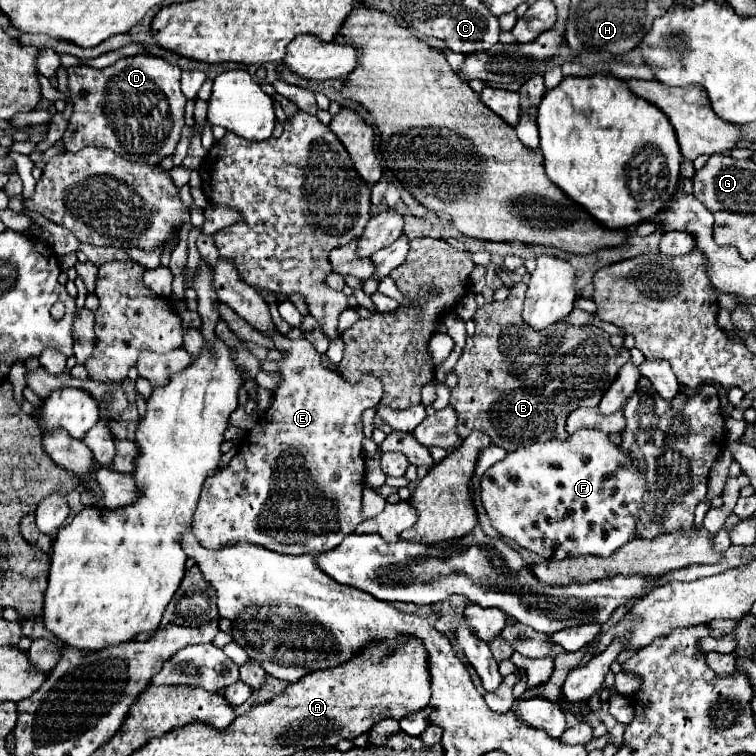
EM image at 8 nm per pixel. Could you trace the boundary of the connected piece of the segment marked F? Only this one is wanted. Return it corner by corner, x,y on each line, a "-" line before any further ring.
578,429
574,435
570,435
566,441
536,441
528,447
516,449
514,453
508,453
502,461
498,461
496,465
492,465
484,477
482,477
482,485
480,485
480,497
482,497
482,505
490,517
492,527
508,539
514,539
520,547
538,553
544,559
566,559
566,557
576,557
576,555
598,555
598,557
606,557
610,553
614,553
618,547
626,545
632,537
634,537
634,527
636,527
636,513
642,507
642,495
644,495
644,475
632,465
632,461
624,455
624,451
618,445
612,445
608,435
602,431
594,431
594,429

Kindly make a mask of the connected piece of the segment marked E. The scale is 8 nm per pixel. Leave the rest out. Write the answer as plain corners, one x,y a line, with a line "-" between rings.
218,259
216,267
214,267
214,291
218,295
218,301
220,303
226,303
234,313
238,313
246,323
250,323
256,331
260,331
262,335
270,337
274,341
274,347
278,351
284,353
282,359
278,359
278,375
280,375
280,383
276,385
276,389
272,391
274,393
274,401
272,401
272,407
264,413
262,417
262,423
256,423
250,431
248,431
248,439
244,439
238,447
238,453
232,457
230,465
222,471
216,471
214,475
210,475
206,481
204,481
204,487
202,487
202,493
200,493
200,501
198,501
198,509
194,513
194,519
192,519
192,533
202,541
204,547
210,547
210,549
218,549
218,547
224,547
236,539
248,539
250,543
256,543
256,545
262,545
270,551
276,551
276,553
286,553
286,555
316,555
316,553
324,553
324,551
330,551
334,547
338,547
338,543
342,543
342,539
350,533
354,533
354,527
364,521
362,519
362,489
364,489
364,457
362,457
362,439
364,439
364,433
362,433
362,413
364,409
368,407
376,407
380,397
382,397
382,383
372,377
372,375
364,375
360,383
356,385
350,385
346,379
342,379
338,373
330,371
328,367
322,365
322,359
320,359
320,353
314,349
314,345
308,341
308,339
288,339
284,337
282,333
278,333
278,329
274,327
272,323
272,317
268,313
268,305
266,301
262,299
262,295
258,295
258,291
254,287
250,287
248,283
244,283
240,277
238,277
238,271
234,269
234,265
230,265
230,261
226,259

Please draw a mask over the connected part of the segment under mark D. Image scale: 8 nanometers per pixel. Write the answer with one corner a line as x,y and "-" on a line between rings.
134,55
116,61
104,69
92,69
86,65
68,69
68,91
74,105
70,125
62,137
64,151
76,153
82,147
106,147
116,151
120,157
136,163
158,165
170,157
182,137
184,127
184,95
180,91
180,67
166,63
164,59
150,55

